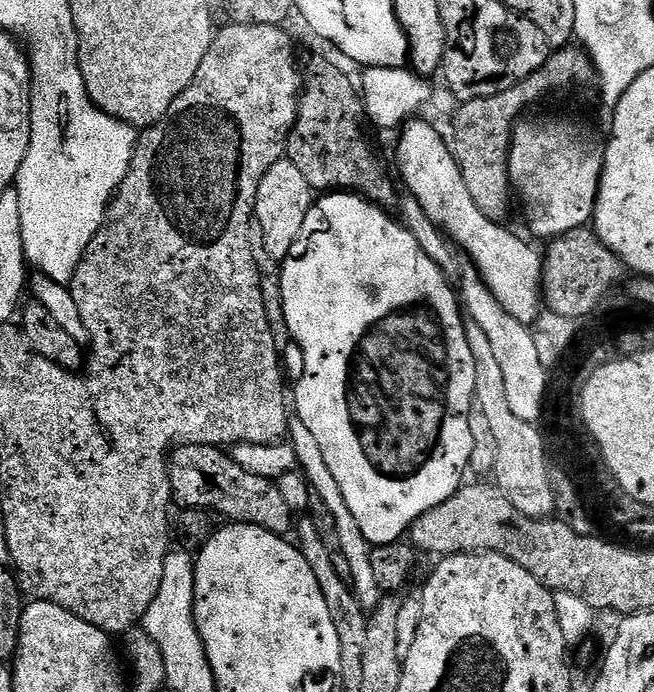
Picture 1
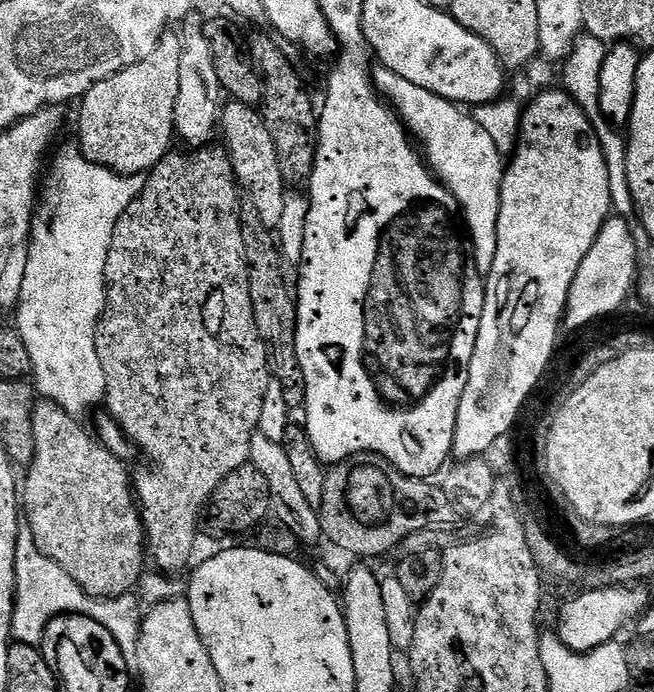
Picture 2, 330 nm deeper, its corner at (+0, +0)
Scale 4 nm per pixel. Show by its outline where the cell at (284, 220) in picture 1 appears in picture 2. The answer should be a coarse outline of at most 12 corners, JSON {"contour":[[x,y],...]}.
{"contour":[[223,105],[218,128],[237,185],[276,229],[286,181],[253,105]]}

